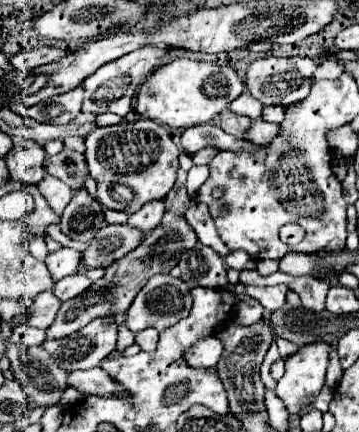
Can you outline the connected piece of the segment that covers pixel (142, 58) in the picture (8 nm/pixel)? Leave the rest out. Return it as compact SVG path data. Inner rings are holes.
M142 47L136 51L126 53L120 59L110 61L110 65L102 65L102 69L98 69L98 73L92 73L90 77L86 77L84 81L84 103L82 103L82 113L118 113L120 117L124 117L126 113L130 113L130 105L132 105L132 97L136 93L136 87L160 65L172 61L174 55L168 49L160 49L160 47Z

